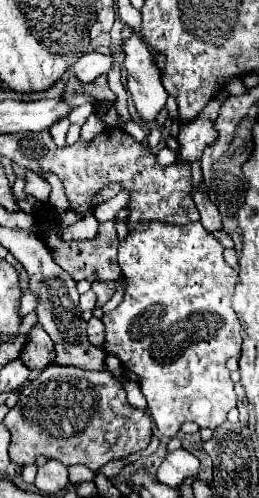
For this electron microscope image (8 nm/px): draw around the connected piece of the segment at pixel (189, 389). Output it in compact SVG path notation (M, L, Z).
M143 221L135 229L131 229L129 235L121 241L121 245L119 245L119 265L121 265L123 279L125 279L123 301L117 305L117 309L105 313L103 319L101 319L103 325L105 325L105 335L107 335L105 337L107 339L105 341L107 351L115 353L121 359L123 367L139 377L139 385L141 385L141 391L147 399L149 413L151 413L157 429L161 431L161 435L173 437L185 421L193 421L199 427L209 427L209 429L219 427L227 419L229 409L233 409L235 401L237 401L237 395L233 391L233 381L229 377L227 361L229 361L229 357L241 353L241 323L239 323L237 313L233 311L233 305L231 305L231 297L233 297L233 291L235 291L235 285L237 285L237 271L223 261L223 245L211 233L207 233L199 221L197 223L187 223L187 225L171 225L171 223L165 223L165 221Z

